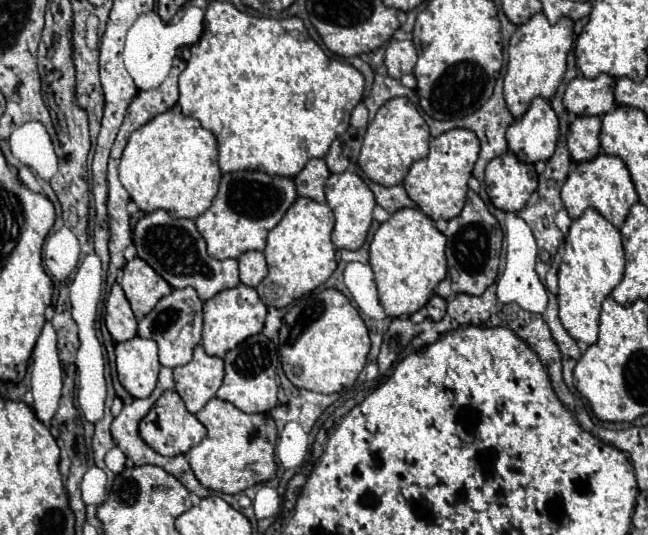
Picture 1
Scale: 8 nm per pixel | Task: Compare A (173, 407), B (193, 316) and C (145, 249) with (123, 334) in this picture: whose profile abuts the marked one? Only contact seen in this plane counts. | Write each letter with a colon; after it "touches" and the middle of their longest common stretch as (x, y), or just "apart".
A: apart
B: touches (136, 327)
C: apart

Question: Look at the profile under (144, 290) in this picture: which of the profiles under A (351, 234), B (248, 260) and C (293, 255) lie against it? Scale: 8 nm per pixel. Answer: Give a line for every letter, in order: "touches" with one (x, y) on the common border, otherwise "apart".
A: apart
B: apart
C: apart

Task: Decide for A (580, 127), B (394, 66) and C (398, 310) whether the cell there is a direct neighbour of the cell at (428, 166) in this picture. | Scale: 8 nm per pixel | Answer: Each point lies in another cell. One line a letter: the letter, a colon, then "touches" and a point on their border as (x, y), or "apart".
A: apart
B: apart
C: touches (425, 214)

